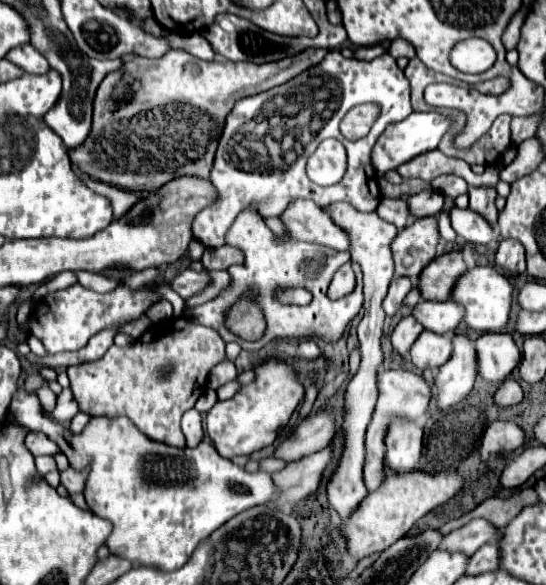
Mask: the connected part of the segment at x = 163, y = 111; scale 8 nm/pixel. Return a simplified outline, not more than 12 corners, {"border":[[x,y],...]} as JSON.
{"border":[[326,57],[202,61],[106,75],[72,163],[150,191],[208,177],[238,99]]}

